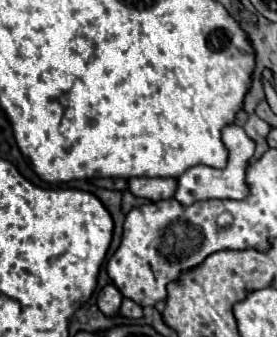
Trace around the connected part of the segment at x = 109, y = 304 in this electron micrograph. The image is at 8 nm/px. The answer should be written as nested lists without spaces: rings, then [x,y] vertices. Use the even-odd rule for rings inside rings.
[[[115,285],[103,287],[99,297],[97,297],[97,307],[107,317],[113,317],[121,309],[121,303],[123,303],[123,295],[119,293],[119,289]]]

